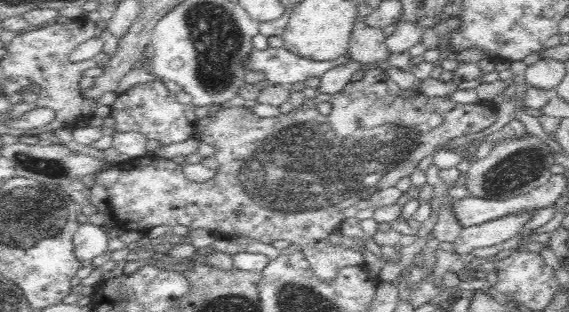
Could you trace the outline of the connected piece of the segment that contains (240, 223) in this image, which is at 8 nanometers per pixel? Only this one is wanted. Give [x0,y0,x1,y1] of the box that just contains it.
[95,69,497,280]

